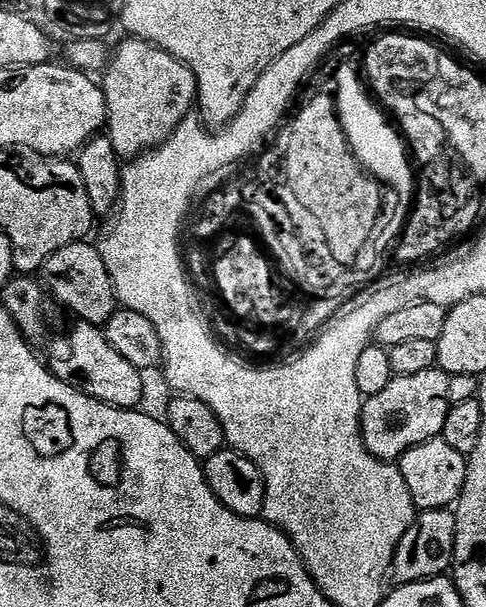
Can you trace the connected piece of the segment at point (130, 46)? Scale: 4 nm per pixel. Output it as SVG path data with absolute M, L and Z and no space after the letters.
M125 40L129 41L123 42L114 51L113 58L105 69L105 78L100 78L99 84L105 96L105 129L111 139L111 147L115 147L118 157L132 159L162 145L177 130L179 123L190 116L192 109L189 108L194 108L197 100L197 80L184 63L159 46L152 45L149 41Z

